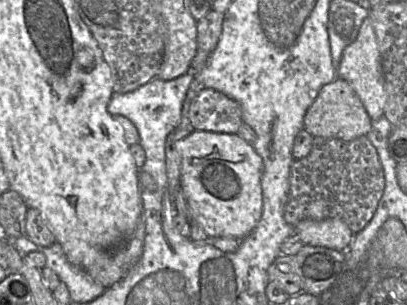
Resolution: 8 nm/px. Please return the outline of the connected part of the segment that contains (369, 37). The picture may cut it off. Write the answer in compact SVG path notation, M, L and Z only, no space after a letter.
M369 17L364 19L356 40L344 49L337 68L337 76L352 86L372 121L384 116L387 101L385 79L376 34Z

